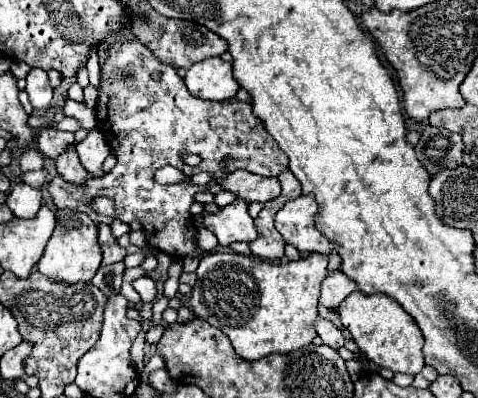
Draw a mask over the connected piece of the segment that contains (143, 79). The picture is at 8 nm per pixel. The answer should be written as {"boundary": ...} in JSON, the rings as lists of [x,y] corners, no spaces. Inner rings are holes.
{"boundary":[[[122,38],[120,44],[110,48],[110,58],[102,66],[102,84],[98,86],[98,90],[100,90],[100,98],[98,98],[98,106],[96,106],[96,114],[98,114],[96,128],[104,134],[118,164],[110,170],[110,174],[106,174],[102,178],[90,178],[86,186],[66,184],[60,176],[54,176],[52,182],[48,184],[48,192],[58,208],[72,208],[72,210],[84,212],[96,224],[110,224],[112,218],[106,218],[106,216],[94,212],[90,202],[98,196],[112,198],[114,210],[116,210],[114,218],[118,218],[126,224],[130,224],[134,220],[140,222],[146,232],[146,242],[152,248],[170,254],[172,258],[186,258],[190,254],[204,256],[204,252],[200,252],[196,246],[196,228],[194,228],[192,216],[188,212],[188,208],[194,204],[194,194],[200,188],[186,180],[180,184],[160,186],[154,182],[154,172],[158,168],[168,164],[168,166],[178,168],[180,172],[184,172],[188,178],[194,176],[196,172],[210,172],[212,182],[220,180],[222,176],[226,176],[234,170],[248,170],[248,172],[260,174],[260,176],[278,176],[284,170],[288,170],[288,156],[278,148],[274,138],[266,132],[262,120],[258,120],[258,116],[254,116],[252,104],[240,102],[236,98],[232,98],[228,102],[206,102],[202,98],[190,96],[184,80],[176,74],[176,70],[172,66],[166,66],[160,60],[156,60],[156,56],[144,44],[140,44],[136,38]],[[126,72],[130,72],[132,78],[126,78]],[[154,72],[158,72],[162,76],[158,82],[150,78]],[[186,152],[198,154],[202,158],[202,164],[186,166],[180,160],[180,156]]]}

